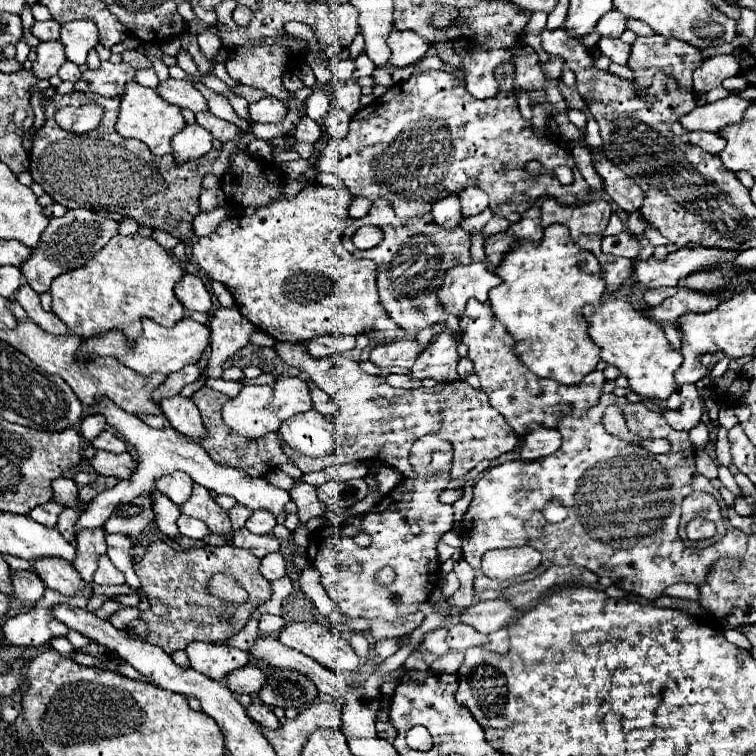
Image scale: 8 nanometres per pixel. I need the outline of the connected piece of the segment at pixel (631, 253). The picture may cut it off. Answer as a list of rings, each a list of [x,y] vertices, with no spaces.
[[[622,231],[612,237],[602,239],[602,251],[612,253],[612,255],[622,255],[628,259],[636,259],[640,255],[640,241],[630,235],[628,231]]]

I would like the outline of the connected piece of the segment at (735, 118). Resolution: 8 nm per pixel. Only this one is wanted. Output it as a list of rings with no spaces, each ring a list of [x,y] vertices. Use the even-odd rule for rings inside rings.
[[[728,95],[722,101],[694,107],[690,113],[680,117],[680,125],[686,131],[720,131],[720,127],[738,123],[748,103],[752,101],[746,101],[738,95]]]

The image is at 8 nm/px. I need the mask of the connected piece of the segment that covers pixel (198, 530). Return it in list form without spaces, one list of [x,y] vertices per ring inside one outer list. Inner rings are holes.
[[[180,515],[176,523],[178,523],[180,533],[186,535],[186,537],[192,537],[192,539],[202,539],[202,537],[206,537],[206,535],[210,533],[204,521],[192,519],[192,517],[188,517],[188,515]]]

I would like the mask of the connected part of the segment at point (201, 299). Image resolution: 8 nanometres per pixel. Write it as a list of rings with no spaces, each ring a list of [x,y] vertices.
[[[184,275],[176,287],[174,287],[176,299],[182,303],[182,307],[186,311],[210,311],[212,301],[210,301],[210,293],[204,287],[200,277],[194,275]]]

